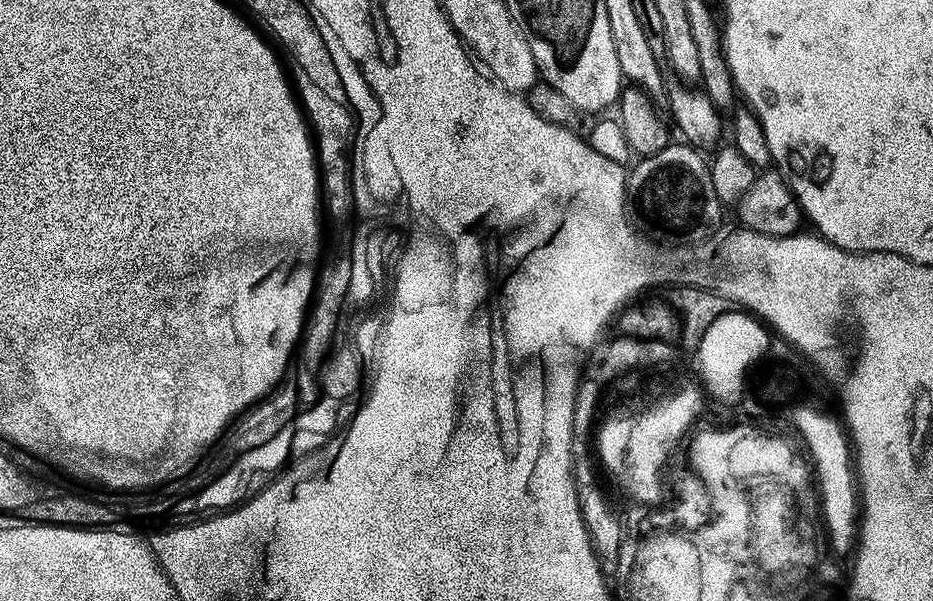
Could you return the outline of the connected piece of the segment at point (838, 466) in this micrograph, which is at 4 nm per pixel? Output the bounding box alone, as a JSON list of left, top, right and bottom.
[797,404,854,556]

